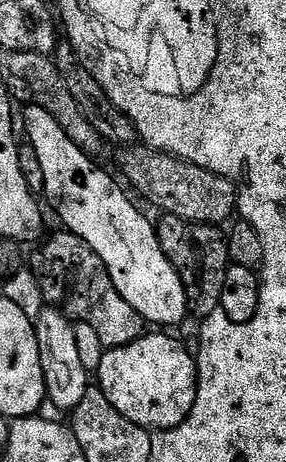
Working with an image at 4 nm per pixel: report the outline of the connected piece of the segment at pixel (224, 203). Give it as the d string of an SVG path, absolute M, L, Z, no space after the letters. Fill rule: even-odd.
M136 144L124 149L122 154L123 174L131 181L130 189L136 195L139 193L151 198L152 204L160 206L164 215L172 214L181 220L217 227L222 227L223 222L229 221L234 214L236 217L237 187L230 178L209 172L184 158L178 158L176 154L152 150L146 144Z

